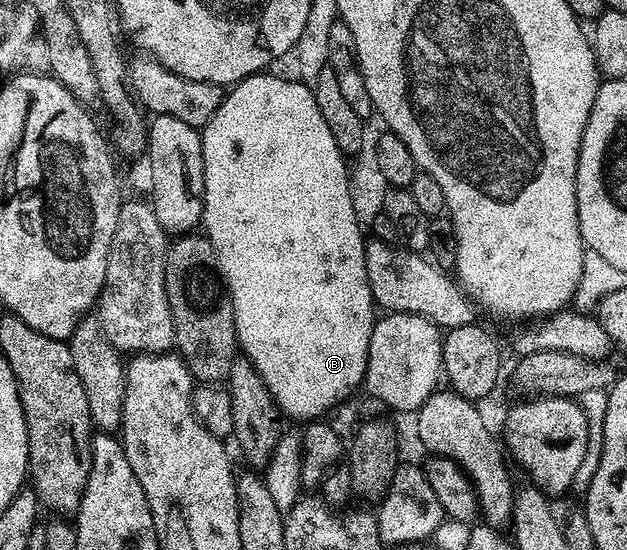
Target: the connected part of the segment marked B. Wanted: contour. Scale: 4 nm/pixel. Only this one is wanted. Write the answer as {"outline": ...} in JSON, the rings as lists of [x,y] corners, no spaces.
{"outline":[[[272,72],[252,74],[250,77],[235,83],[235,85],[225,93],[224,103],[214,112],[214,116],[211,120],[202,127],[202,137],[200,140],[202,144],[202,156],[204,157],[204,217],[202,219],[202,230],[206,237],[212,242],[212,247],[216,253],[216,265],[220,268],[220,276],[224,279],[228,297],[232,299],[232,311],[234,312],[234,324],[236,325],[236,340],[243,357],[249,358],[252,362],[252,367],[262,376],[266,388],[271,392],[272,398],[276,401],[277,408],[285,419],[304,418],[303,420],[320,420],[329,412],[334,411],[340,403],[343,403],[345,399],[349,397],[347,394],[350,393],[355,386],[359,387],[361,383],[363,383],[364,373],[366,372],[370,336],[372,335],[372,324],[374,321],[374,313],[372,314],[372,310],[374,311],[374,303],[372,301],[372,293],[370,292],[370,284],[366,280],[366,260],[364,259],[366,234],[364,235],[363,232],[360,231],[360,229],[362,229],[362,223],[356,218],[354,204],[351,203],[351,184],[349,182],[350,166],[344,163],[347,162],[345,155],[341,154],[338,144],[334,144],[334,136],[330,136],[330,128],[326,128],[326,120],[322,120],[322,112],[318,112],[318,104],[312,95],[311,85],[299,80],[293,80],[293,82],[291,82],[288,78],[275,78],[274,75],[268,73]]]}

